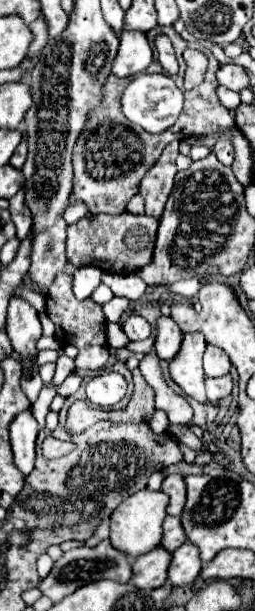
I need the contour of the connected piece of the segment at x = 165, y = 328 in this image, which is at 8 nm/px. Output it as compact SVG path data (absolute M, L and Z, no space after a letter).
M170 317L158 319L156 329L156 353L160 359L170 361L174 355L178 355L178 349L182 347L182 331Z

